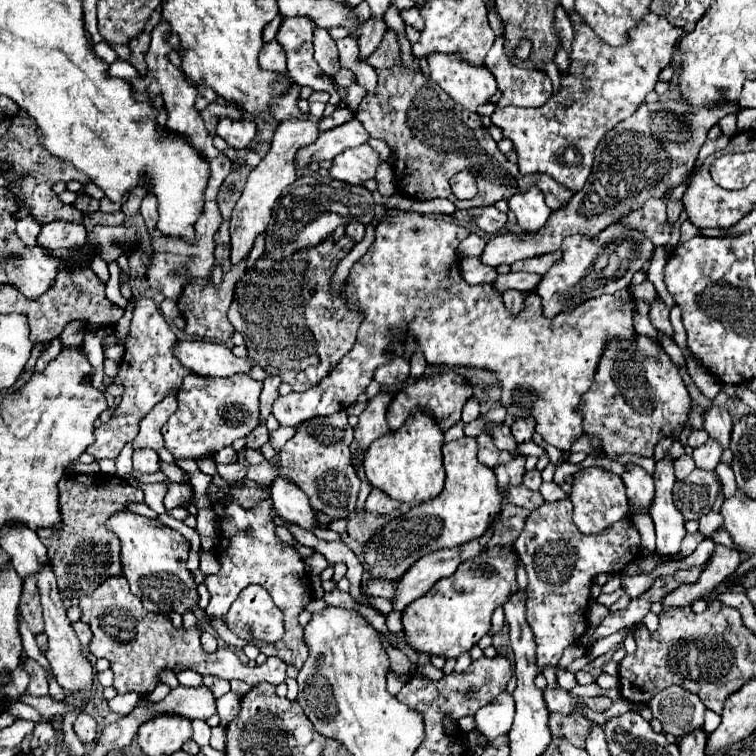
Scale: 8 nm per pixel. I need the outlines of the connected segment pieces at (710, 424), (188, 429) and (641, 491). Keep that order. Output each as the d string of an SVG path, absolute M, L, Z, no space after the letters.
M711 407L705 413L705 431L709 433L711 439L715 439L723 449L729 449L731 443L731 429L733 429L733 419L727 409L721 407Z
M189 373L177 393L177 411L169 417L163 427L165 449L173 453L175 459L205 459L221 451L223 447L231 447L231 443L239 437L247 437L259 421L259 395L263 389L263 381L251 379L247 373L237 373L231 377L205 377L199 373Z
M629 465L627 473L623 475L627 485L627 497L637 509L651 509L655 499L655 485L653 477L639 465Z

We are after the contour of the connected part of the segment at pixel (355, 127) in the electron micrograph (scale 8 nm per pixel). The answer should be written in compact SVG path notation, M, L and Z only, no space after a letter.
M353 117L345 125L339 125L331 131L321 133L319 139L313 145L307 145L305 149L299 149L295 163L297 163L297 167L307 169L309 163L319 163L319 161L325 161L325 159L333 159L337 153L341 153L347 147L367 143L369 137L370 135L361 125L361 121L357 121Z

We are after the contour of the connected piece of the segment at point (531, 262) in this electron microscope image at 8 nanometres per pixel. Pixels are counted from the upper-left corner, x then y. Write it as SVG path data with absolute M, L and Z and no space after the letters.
M561 251L547 253L547 255L541 255L541 257L531 257L531 259L525 259L525 261L515 261L511 265L511 271L527 271L527 273L545 275L559 259L561 259Z

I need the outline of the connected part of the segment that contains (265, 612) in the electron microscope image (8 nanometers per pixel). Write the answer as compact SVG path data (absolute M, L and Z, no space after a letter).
M247 585L227 613L229 629L253 643L273 643L283 637L283 613L261 585Z

